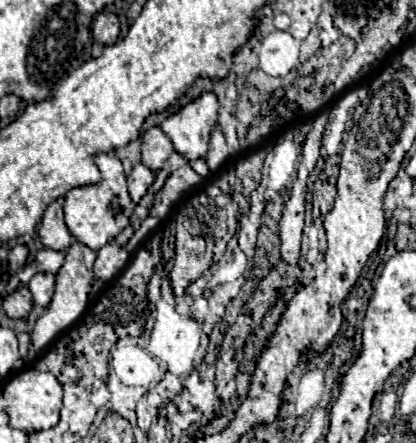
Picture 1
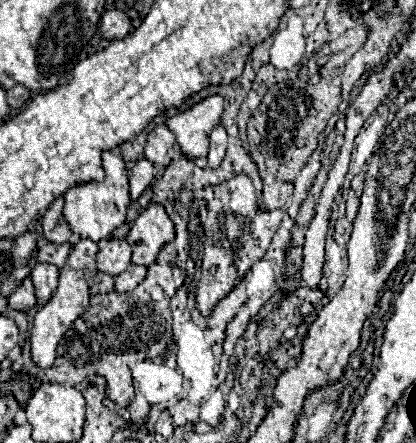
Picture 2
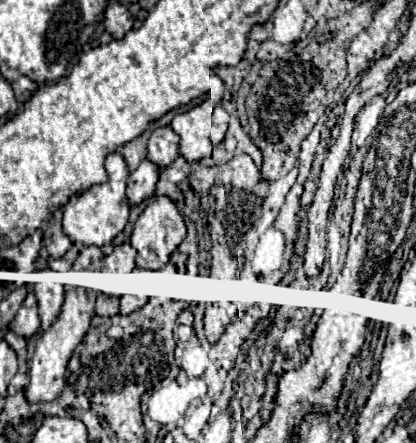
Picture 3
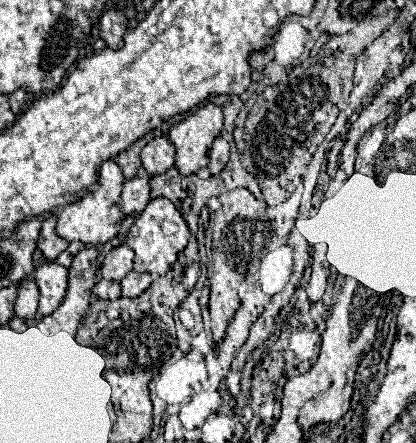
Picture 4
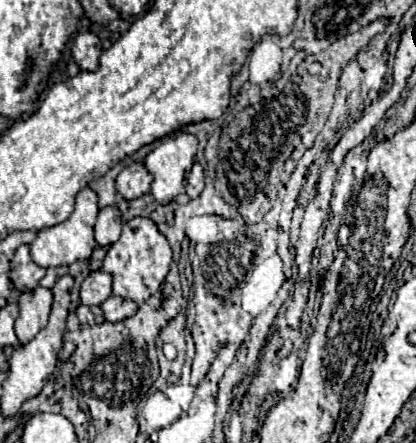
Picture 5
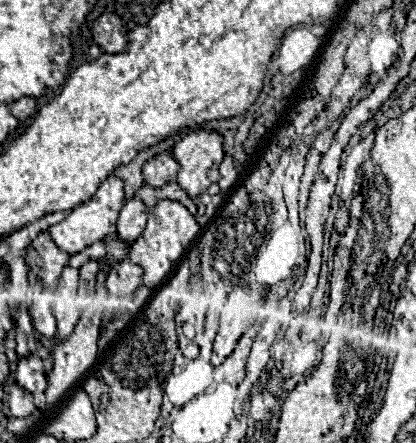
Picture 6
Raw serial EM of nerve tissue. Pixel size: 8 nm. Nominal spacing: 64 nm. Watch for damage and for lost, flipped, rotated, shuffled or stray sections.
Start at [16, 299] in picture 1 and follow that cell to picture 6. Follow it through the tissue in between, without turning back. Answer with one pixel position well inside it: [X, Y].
[44, 322]

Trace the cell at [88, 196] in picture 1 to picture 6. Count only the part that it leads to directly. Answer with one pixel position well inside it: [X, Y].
[91, 222]

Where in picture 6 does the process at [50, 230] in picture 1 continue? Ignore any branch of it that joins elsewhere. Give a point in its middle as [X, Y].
[45, 258]

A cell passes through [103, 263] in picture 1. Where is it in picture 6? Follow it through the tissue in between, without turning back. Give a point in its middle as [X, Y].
[125, 276]

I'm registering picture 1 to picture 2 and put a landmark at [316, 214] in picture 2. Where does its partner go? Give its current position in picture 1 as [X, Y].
[293, 194]

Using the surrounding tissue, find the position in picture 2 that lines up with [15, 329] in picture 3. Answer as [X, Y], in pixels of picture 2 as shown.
[14, 309]

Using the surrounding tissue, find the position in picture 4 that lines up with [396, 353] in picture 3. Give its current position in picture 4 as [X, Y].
[400, 350]

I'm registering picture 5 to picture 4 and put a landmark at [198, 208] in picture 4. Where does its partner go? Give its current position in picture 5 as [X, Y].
[175, 229]

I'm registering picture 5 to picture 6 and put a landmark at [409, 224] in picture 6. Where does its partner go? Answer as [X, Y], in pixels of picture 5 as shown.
[399, 248]

